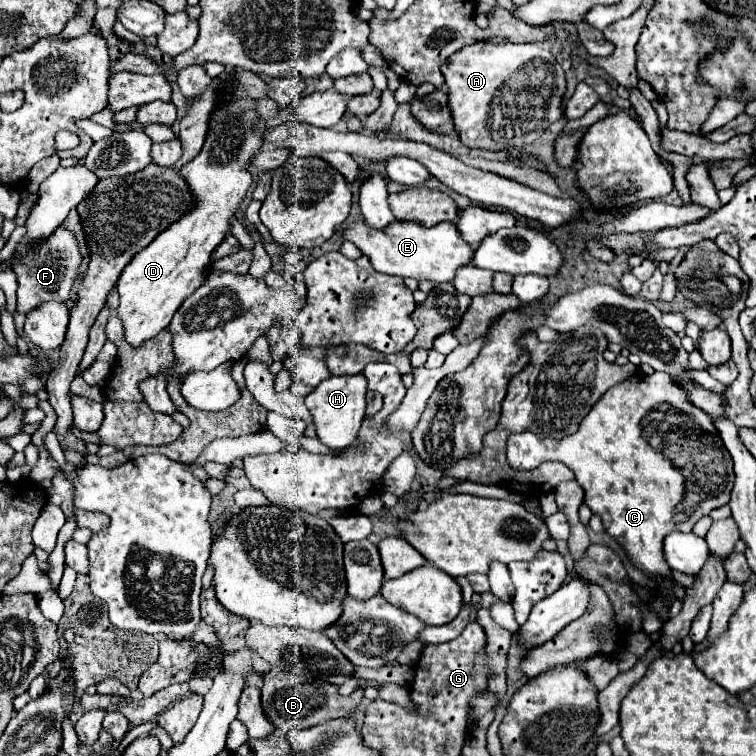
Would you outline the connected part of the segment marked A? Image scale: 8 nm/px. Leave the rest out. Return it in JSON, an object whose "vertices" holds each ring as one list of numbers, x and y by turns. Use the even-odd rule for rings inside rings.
{"vertices":[[489,38,471,44,455,52,443,66,445,84,449,88,449,108,453,114,455,130,463,144,469,148,485,150,505,150,509,146,529,146,535,142,555,120,563,116,561,100,565,94,565,72,555,56,543,44,515,44,505,38]]}

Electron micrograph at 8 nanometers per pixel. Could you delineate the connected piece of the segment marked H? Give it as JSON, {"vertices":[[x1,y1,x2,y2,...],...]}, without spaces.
{"vertices":[[363,374,355,376,331,376,323,380,313,392,307,396,307,408,311,412,317,438,329,448,345,448,349,446,359,432,359,426,365,418,365,394,367,380]]}

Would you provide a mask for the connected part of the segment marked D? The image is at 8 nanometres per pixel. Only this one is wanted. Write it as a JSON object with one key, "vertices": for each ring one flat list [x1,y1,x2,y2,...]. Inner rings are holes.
{"vertices":[[237,98,225,100,217,106,201,152,179,172,191,186,197,206,161,232,149,248,143,248,123,268,115,284,119,292,117,318,123,324,125,342,133,348,165,330,181,302,201,286,207,276,205,272,211,268,211,252,229,232,229,218,239,212,245,192,253,184,249,160,261,150,263,132,263,126,259,126,261,118,251,110,253,104,255,100]]}

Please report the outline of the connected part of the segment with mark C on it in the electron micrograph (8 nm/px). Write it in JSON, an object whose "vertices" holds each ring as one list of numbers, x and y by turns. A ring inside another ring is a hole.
{"vertices":[[655,372,655,374,651,374,651,376,647,376,647,374,633,374,633,376,627,378,625,382,617,384,617,388,609,388,609,392,605,392,605,396,601,396,601,400,599,400,599,402,591,408,591,412,585,416,585,420,581,422,579,430,577,430,575,434,571,434,571,436,565,436,565,438,561,438,561,440,553,440,553,438,541,440,541,438,537,438,533,432,523,432,523,434,513,434,513,436,509,436,509,440,507,440,507,460,509,460,509,464,511,464,515,470,533,470,533,468,537,468,539,464,543,464,543,462,547,462,547,460,557,460,557,462,563,462,565,466,569,466,569,468,575,472,575,480,577,480,577,482,581,484,581,488,585,490,585,504,591,508,593,514,597,514,597,516,603,520,605,532,625,550,629,562,631,562,635,568,639,568,641,572,645,572,647,576,657,574,657,576,661,576,663,580,669,580,669,578,671,578,671,568,669,568,669,564,667,564,667,560,665,560,665,556,663,556,663,540,665,540,665,536,667,536,669,532,673,532,673,530,691,532,693,524,695,524,701,516,709,514,713,508,719,508,719,506,723,506,723,504,729,504,729,496,731,496,731,488,733,488,733,480,735,480,735,474,733,474,733,460,731,460,727,448,723,446,721,436,719,436,719,432,717,432,717,428,715,428,711,416,709,416,707,412,701,412,701,408,689,404,687,392,685,392,681,386,673,384,671,378,669,378,669,374,665,374,665,372],[647,440,663,440,663,450,653,448]]}

